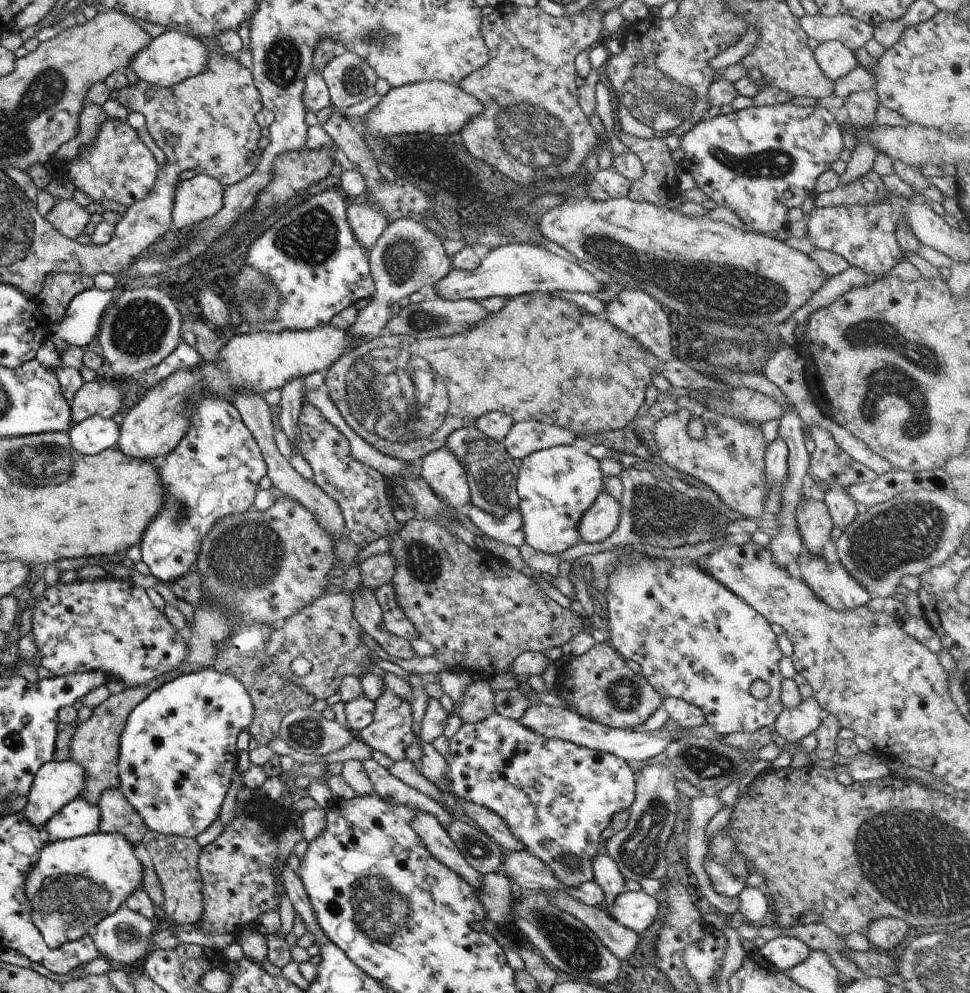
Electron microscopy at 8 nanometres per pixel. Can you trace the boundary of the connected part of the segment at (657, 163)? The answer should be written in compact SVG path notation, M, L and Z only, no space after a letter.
M623 132L619 133L617 137L627 146L629 151L639 158L641 168L644 170L643 177L630 182L626 197L630 198L631 202L647 202L649 204L655 204L658 207L663 207L667 200L673 200L675 197L676 204L678 203L680 205L684 202L683 191L679 190L675 177L675 169L678 167L671 159L671 152L667 144L665 144L664 139L654 137L652 139L640 139Z

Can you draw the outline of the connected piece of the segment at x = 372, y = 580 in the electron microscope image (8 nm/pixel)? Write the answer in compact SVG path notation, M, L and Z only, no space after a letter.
M388 552L375 554L358 565L359 584L363 588L369 588L369 592L375 592L379 586L390 583L394 576L394 558Z

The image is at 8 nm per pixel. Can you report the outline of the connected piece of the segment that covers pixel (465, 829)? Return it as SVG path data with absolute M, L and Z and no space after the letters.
M452 818L444 831L471 868L481 874L500 872L501 850L481 830Z

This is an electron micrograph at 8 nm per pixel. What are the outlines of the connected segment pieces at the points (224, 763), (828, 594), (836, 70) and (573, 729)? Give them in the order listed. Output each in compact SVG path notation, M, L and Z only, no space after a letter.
M212 667L177 676L173 680L164 682L159 688L148 694L137 706L133 707L119 737L119 750L117 750L118 788L121 790L125 800L135 808L135 812L139 814L139 818L143 820L143 824L147 826L149 832L155 831L161 834L187 836L194 839L197 834L201 834L218 817L221 802L223 802L225 792L227 792L227 788L231 784L233 768L236 768L235 739L241 730L247 728L252 718L253 707L251 707L251 700L241 682L231 678L231 675L215 672Z
M809 554L806 561L797 558L796 562L805 586L833 610L853 610L871 599L839 561L826 562L822 556Z
M837 41L819 43L812 53L821 72L831 81L845 76L858 66L853 51Z
M533 704L527 707L523 712L523 716L519 722L529 730L540 734L545 738L556 738L563 741L572 742L577 746L584 746L600 753L607 753L622 758L628 762L646 762L647 758L652 756L661 756L663 748L673 742L679 736L685 736L681 728L673 726L669 728L669 732L659 732L659 729L653 732L635 732L633 729L613 728L603 726L597 722L593 722L588 718L579 716L577 713L561 708L561 706L545 706L545 704Z

